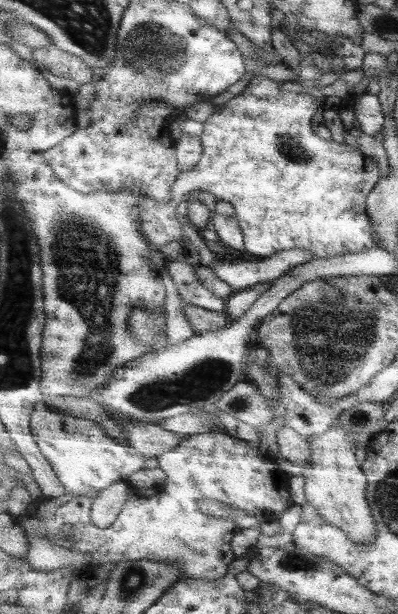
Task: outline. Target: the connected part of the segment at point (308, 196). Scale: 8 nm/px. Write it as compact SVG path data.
M254 76L239 95L214 108L215 112L203 123L202 158L192 170L181 172L173 184L173 199L165 203L144 196L139 202L141 231L154 250L160 251L169 242L183 240L185 232L176 218L176 208L193 190L210 192L217 200L231 204L244 233L244 251L252 259L295 248L311 252L314 259L323 259L364 252L377 246L366 205L367 196L381 179L380 167L374 158L362 154L352 145L324 140L314 132L312 125L318 120L321 109L312 94L288 92L270 78Z

